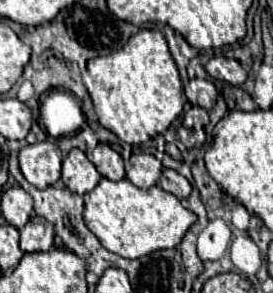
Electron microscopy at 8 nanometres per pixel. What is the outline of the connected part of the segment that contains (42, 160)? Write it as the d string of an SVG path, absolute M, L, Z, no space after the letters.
M49 141L25 145L19 151L19 165L31 185L37 189L47 189L61 177L61 151Z

